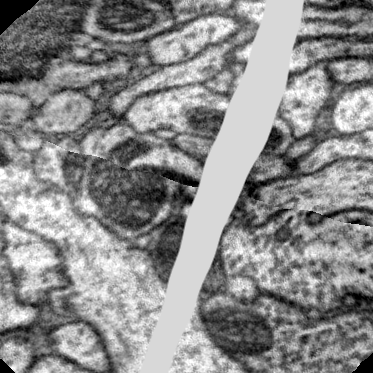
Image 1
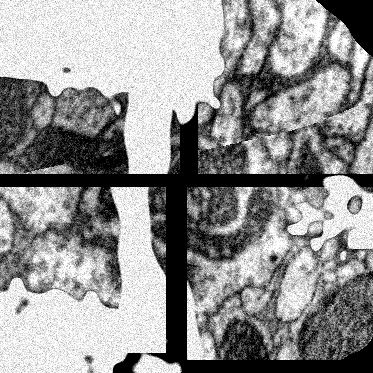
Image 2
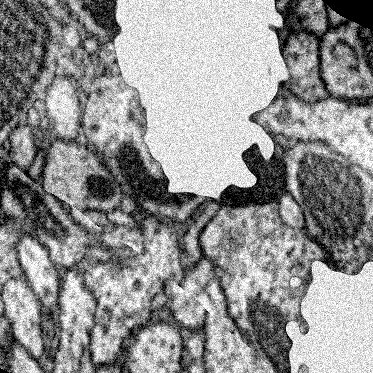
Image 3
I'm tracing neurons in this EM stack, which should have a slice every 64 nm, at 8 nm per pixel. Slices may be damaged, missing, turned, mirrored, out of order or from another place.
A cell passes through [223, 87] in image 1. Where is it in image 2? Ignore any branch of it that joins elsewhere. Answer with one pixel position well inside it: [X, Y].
[344, 148]

